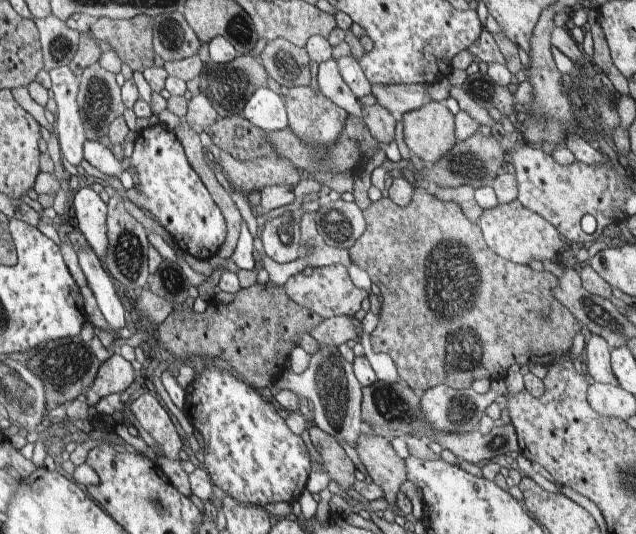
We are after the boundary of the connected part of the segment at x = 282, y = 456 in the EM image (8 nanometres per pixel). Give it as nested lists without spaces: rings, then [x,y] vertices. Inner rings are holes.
[[[216,366],[196,372],[193,383],[186,387],[185,392],[186,402],[182,411],[194,429],[201,433],[205,443],[200,466],[217,487],[221,487],[227,495],[242,504],[264,507],[277,502],[297,501],[311,471],[309,453],[303,439],[289,429],[287,422],[283,421],[283,417],[269,401],[261,399],[253,387],[237,379],[231,371]]]

